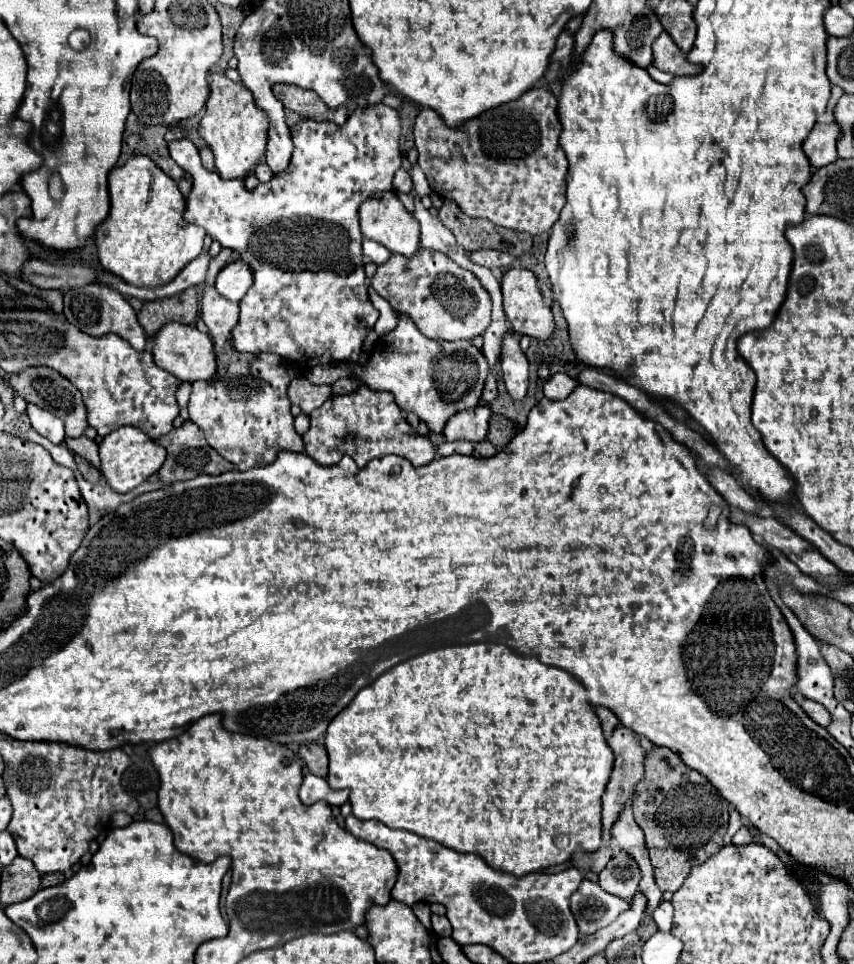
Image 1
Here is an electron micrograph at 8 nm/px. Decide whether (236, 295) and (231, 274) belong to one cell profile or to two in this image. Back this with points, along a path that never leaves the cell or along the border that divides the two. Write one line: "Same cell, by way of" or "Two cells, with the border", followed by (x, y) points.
Same cell, by way of (231, 285)

